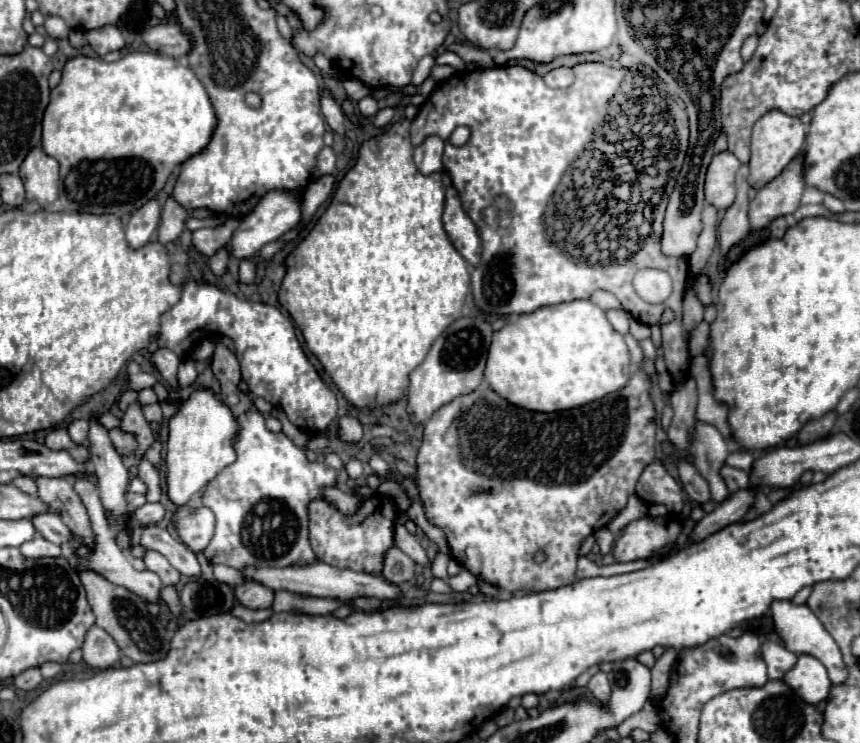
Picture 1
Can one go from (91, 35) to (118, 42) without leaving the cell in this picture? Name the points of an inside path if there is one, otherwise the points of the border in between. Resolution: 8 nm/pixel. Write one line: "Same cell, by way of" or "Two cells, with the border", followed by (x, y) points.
Same cell, by way of (104, 40)

